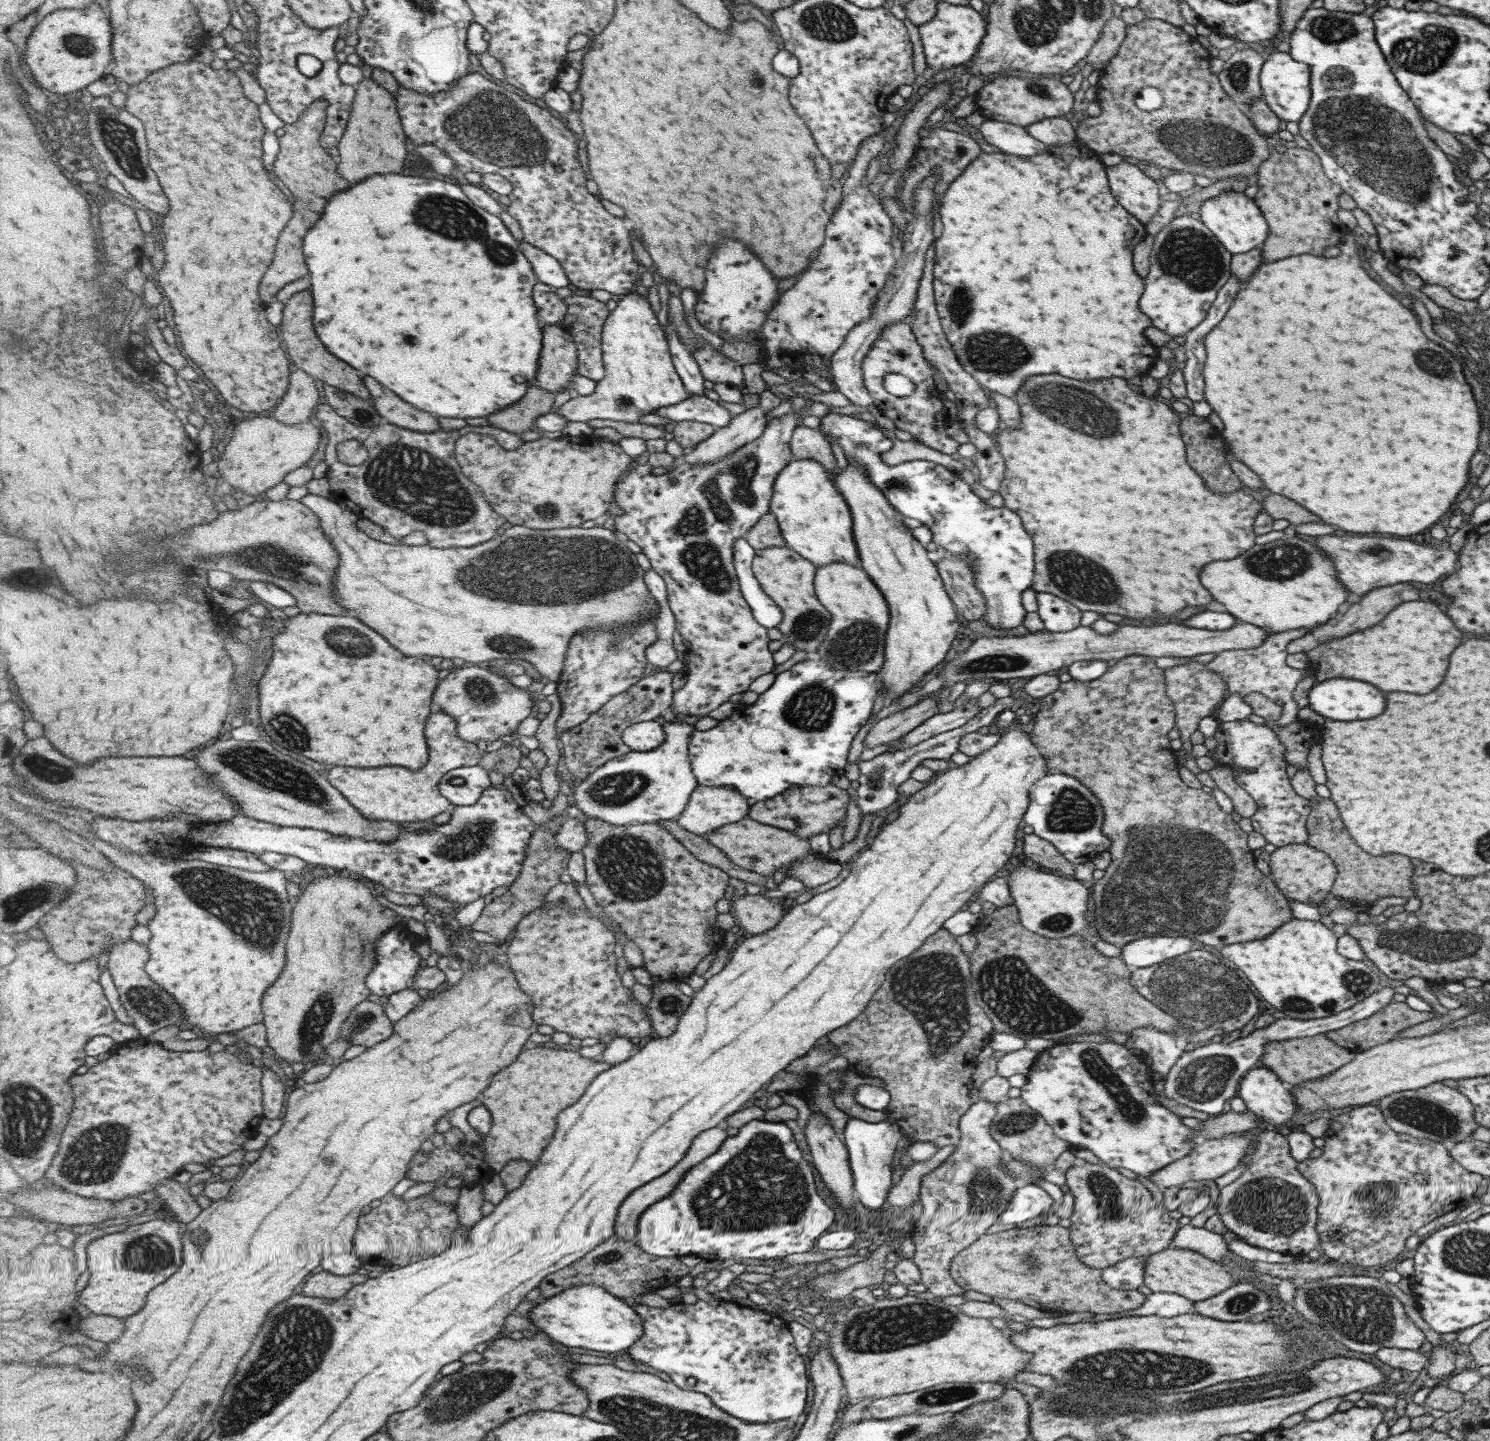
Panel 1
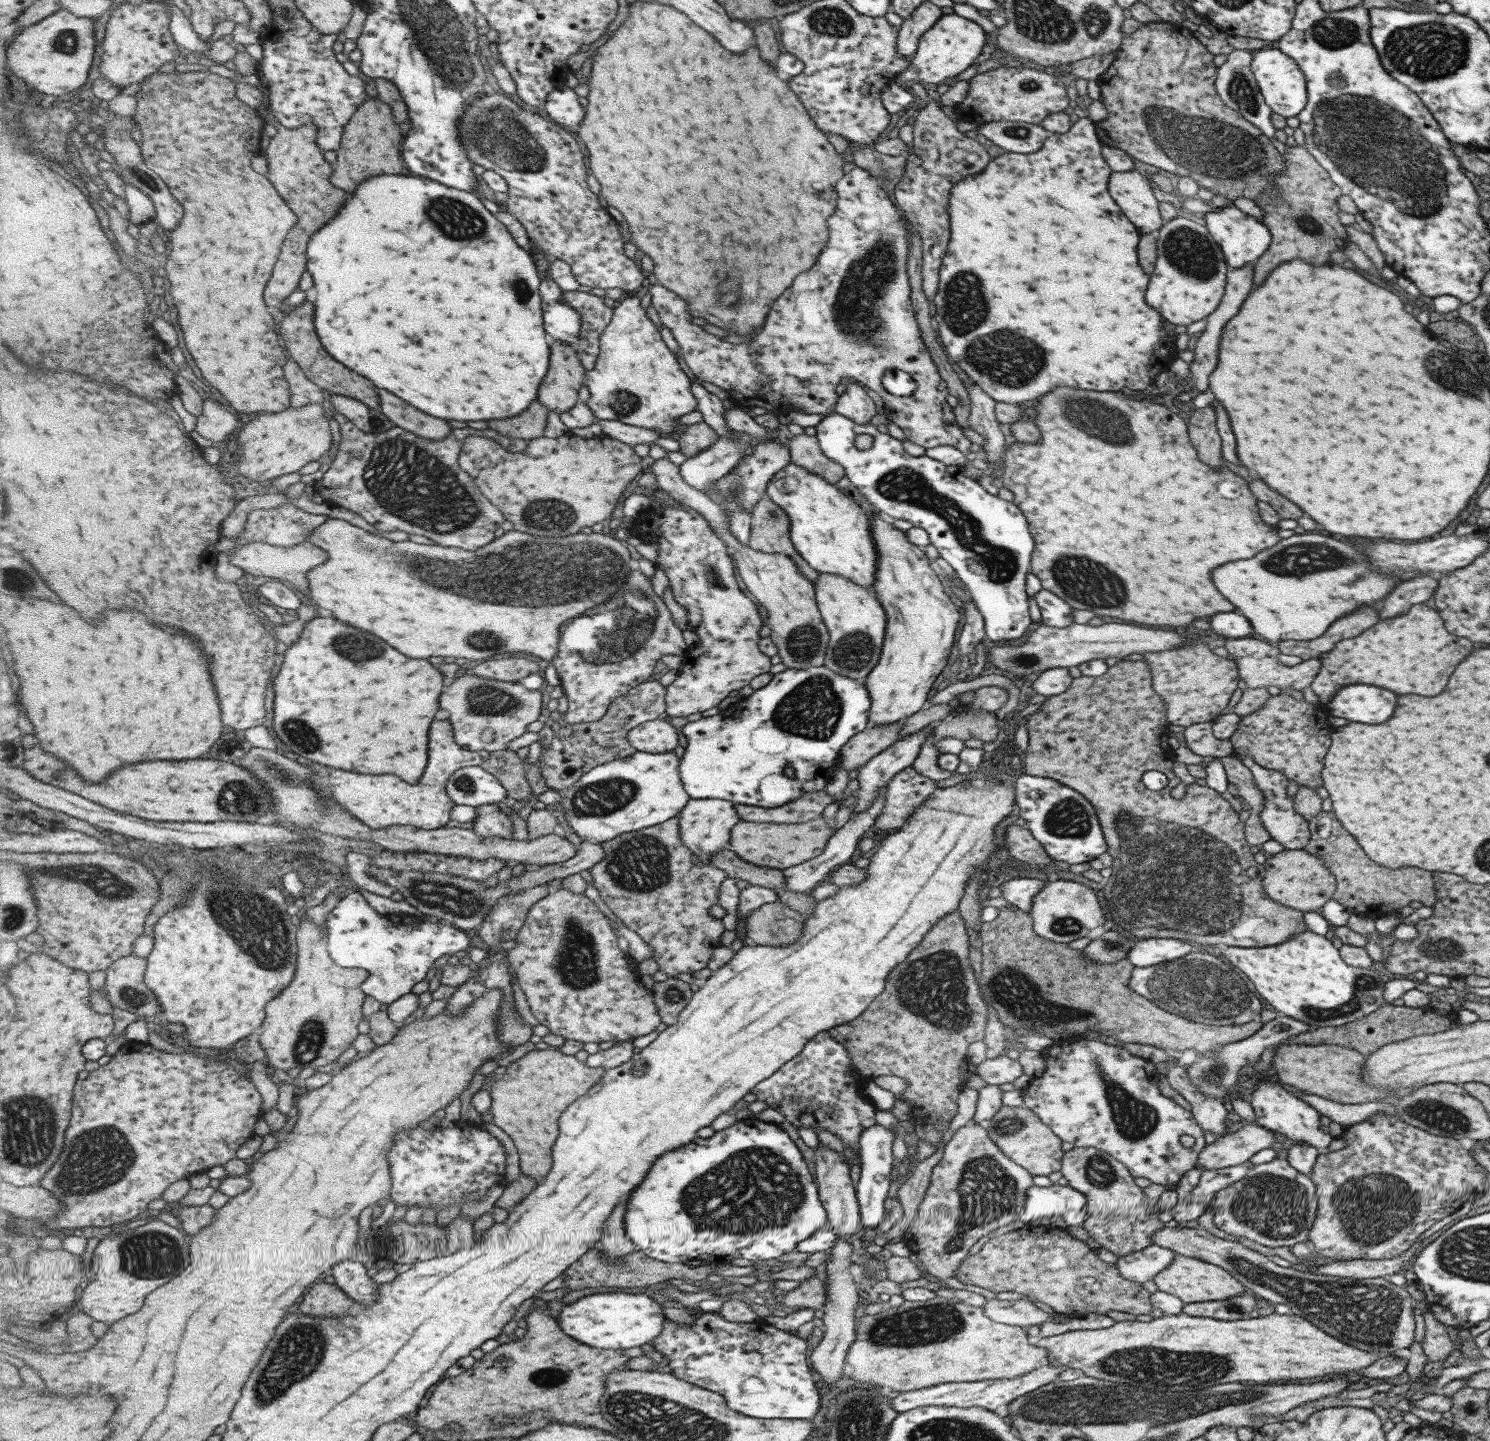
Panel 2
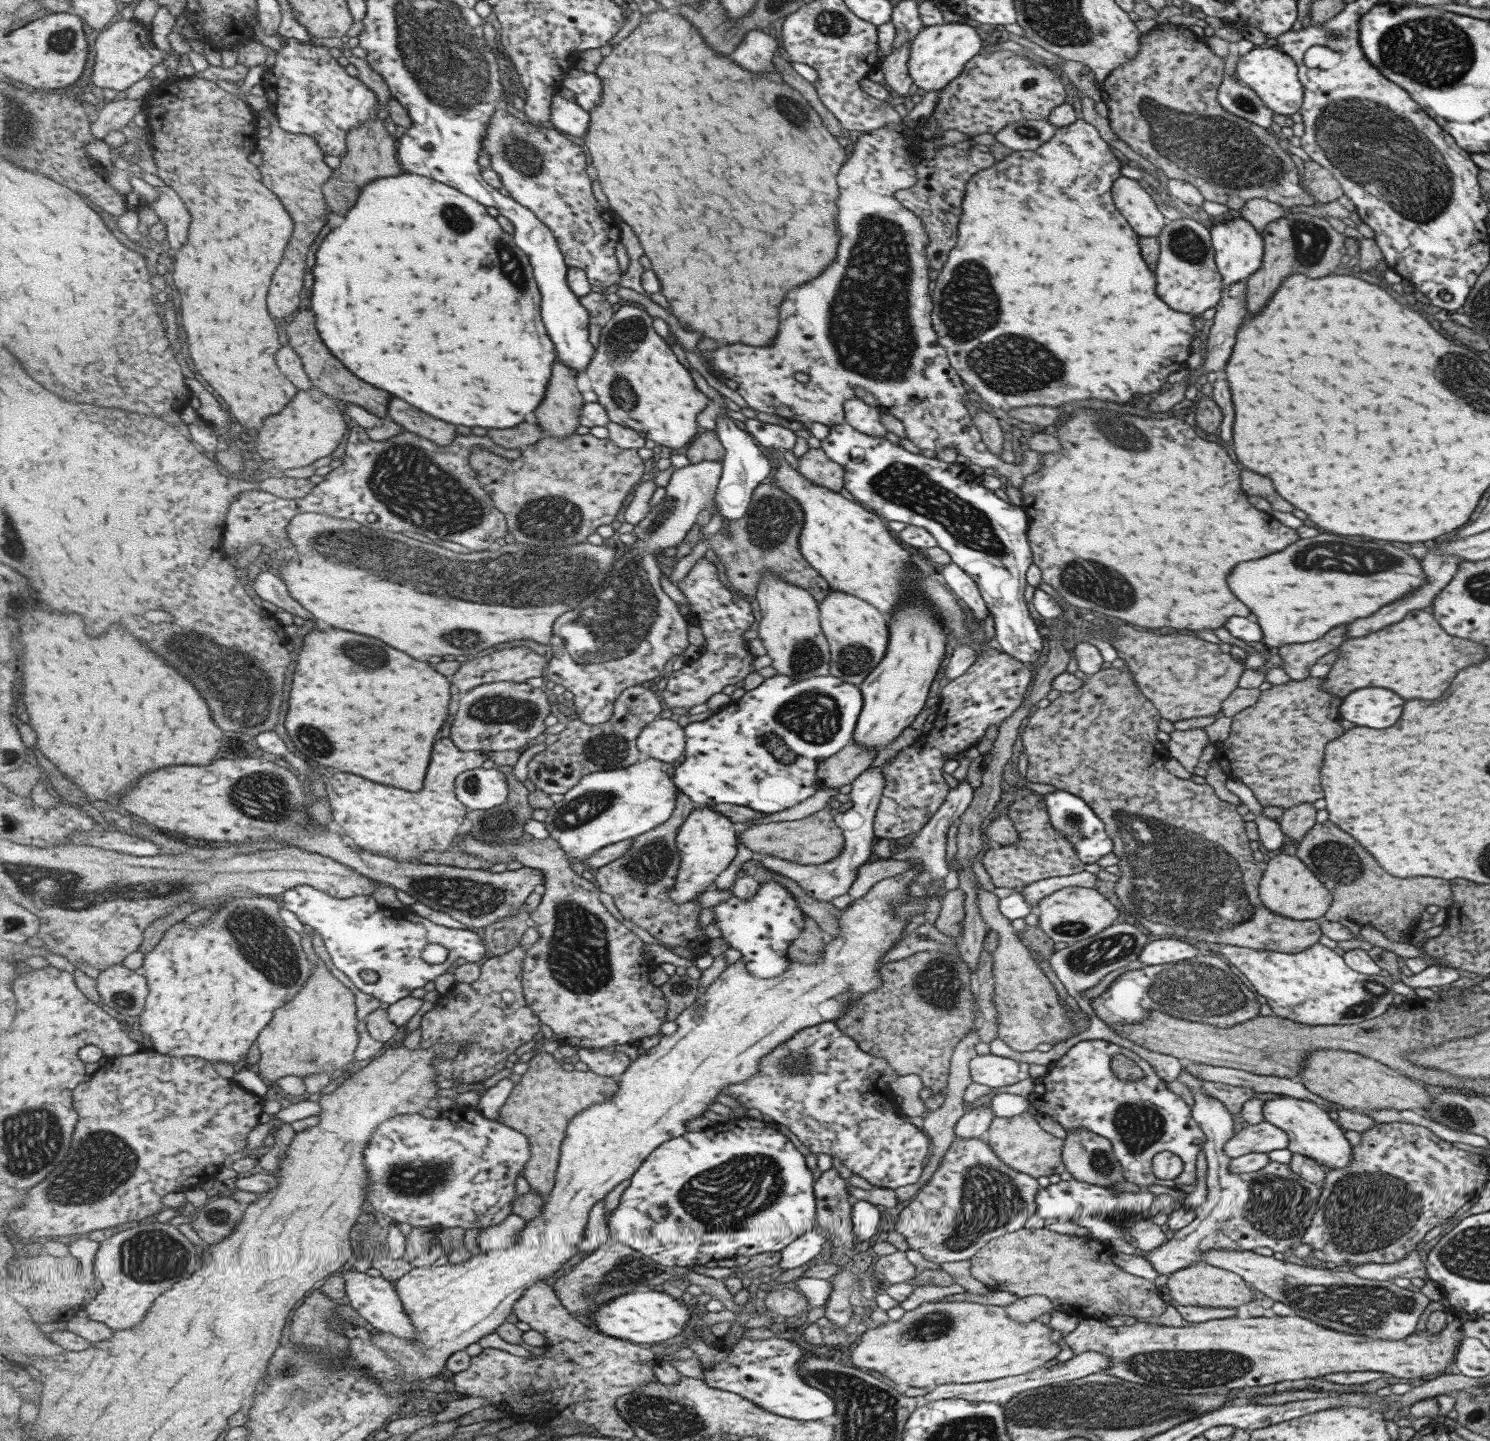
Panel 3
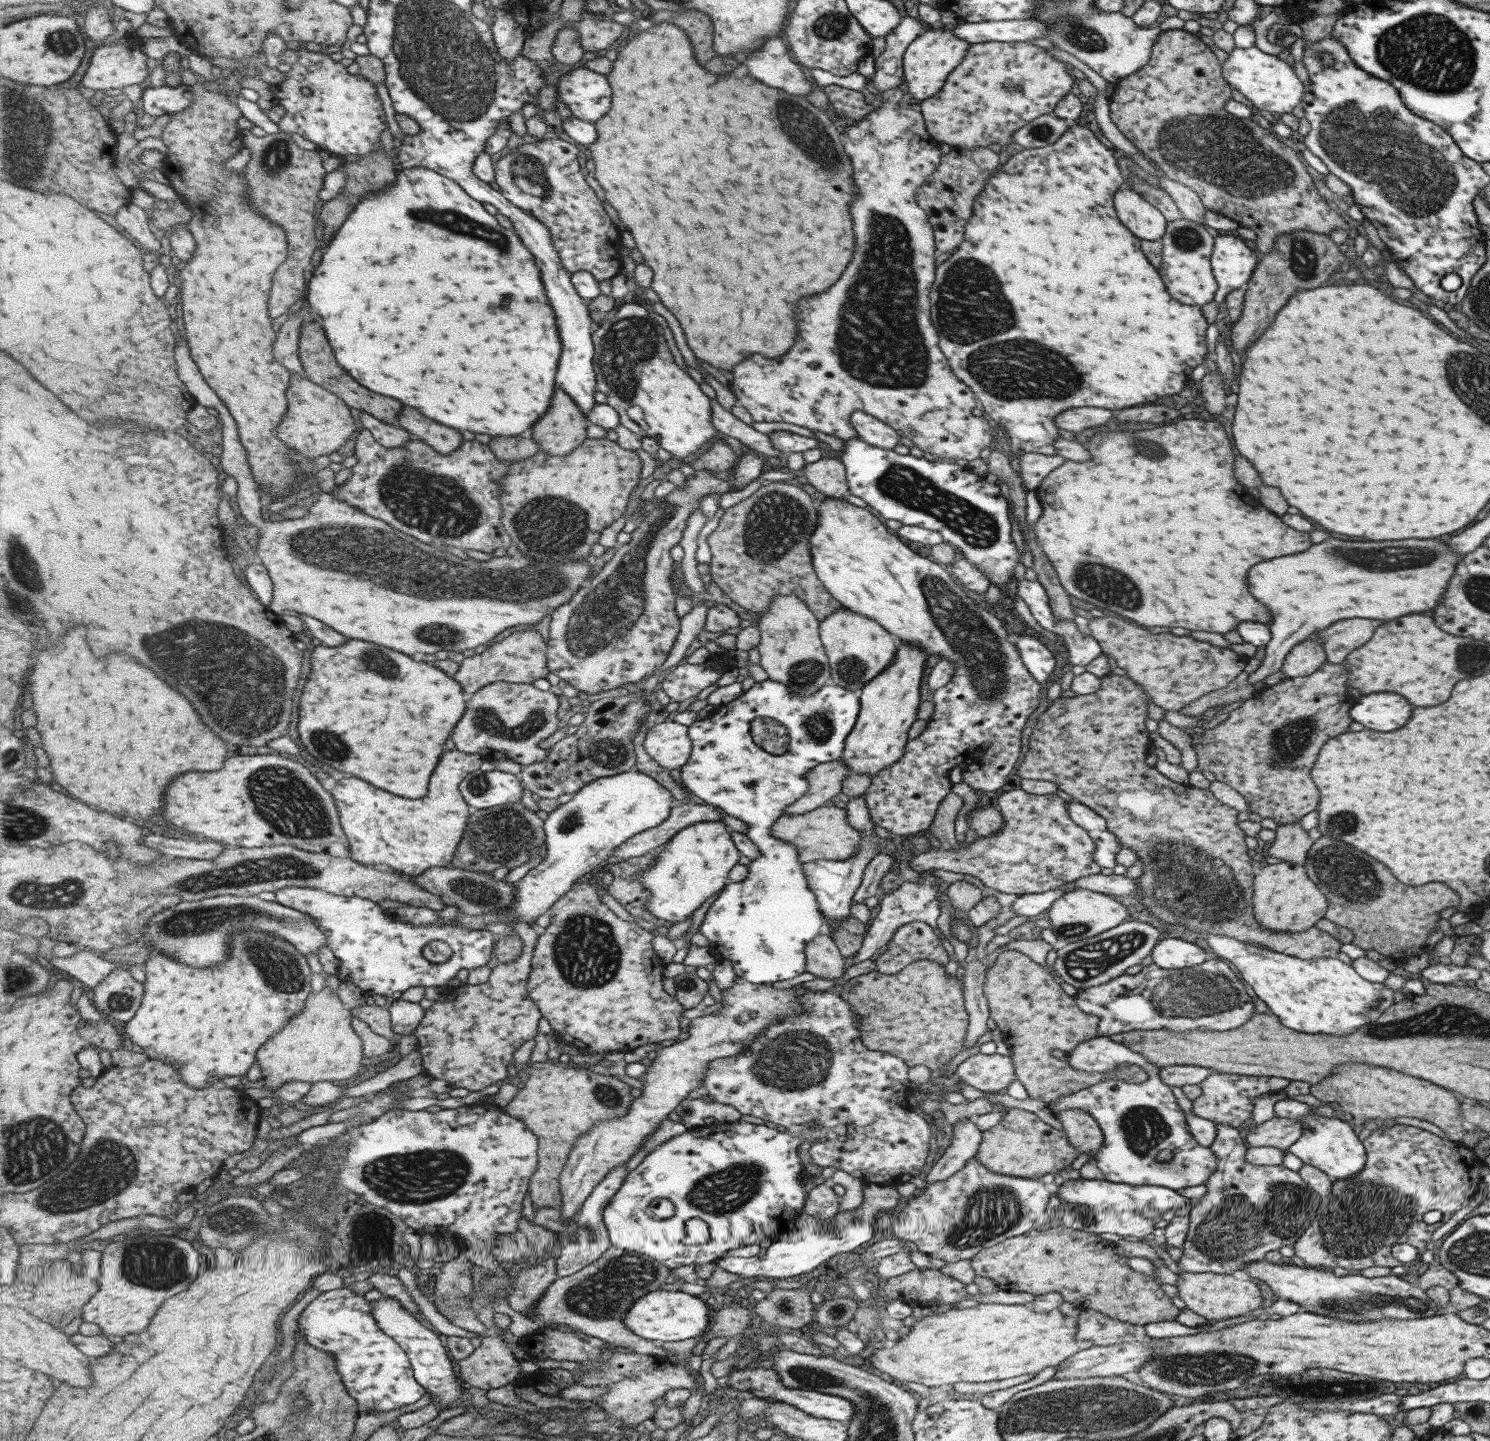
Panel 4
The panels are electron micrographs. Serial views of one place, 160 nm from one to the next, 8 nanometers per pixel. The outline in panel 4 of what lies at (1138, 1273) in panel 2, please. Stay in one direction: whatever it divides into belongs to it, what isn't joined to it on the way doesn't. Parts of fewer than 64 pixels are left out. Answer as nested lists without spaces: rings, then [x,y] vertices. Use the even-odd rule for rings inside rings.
[[[1225,1124],[1215,1125],[1215,1139],[1209,1146],[1217,1164],[1204,1182],[1206,1192],[1199,1202],[1191,1206],[1189,1229],[1181,1245],[1181,1257],[1176,1262],[1183,1272],[1215,1274],[1242,1270],[1244,1264],[1264,1259],[1269,1250],[1279,1250],[1292,1245],[1313,1221],[1320,1204],[1320,1196],[1301,1180],[1297,1172],[1283,1165],[1255,1166],[1245,1163],[1247,1145],[1239,1132]]]

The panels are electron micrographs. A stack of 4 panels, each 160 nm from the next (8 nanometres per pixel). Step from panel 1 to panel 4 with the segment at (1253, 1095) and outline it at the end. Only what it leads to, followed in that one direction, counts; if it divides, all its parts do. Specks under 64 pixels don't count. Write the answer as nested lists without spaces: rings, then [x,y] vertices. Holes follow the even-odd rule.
[[[1285,1098],[1277,1100],[1273,1106],[1275,1117],[1279,1119],[1291,1119],[1301,1121],[1303,1133],[1299,1139],[1286,1150],[1296,1156],[1303,1164],[1314,1166],[1324,1172],[1331,1181],[1343,1180],[1359,1172],[1365,1164],[1365,1150],[1362,1142],[1359,1142],[1357,1131],[1336,1118],[1323,1118],[1323,1116],[1311,1116],[1310,1106],[1301,1104],[1296,1100]]]

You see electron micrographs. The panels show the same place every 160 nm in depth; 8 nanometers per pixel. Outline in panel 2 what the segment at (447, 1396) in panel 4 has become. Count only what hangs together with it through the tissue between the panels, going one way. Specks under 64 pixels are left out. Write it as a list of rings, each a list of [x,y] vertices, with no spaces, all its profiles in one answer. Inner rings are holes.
[[[339,1262],[333,1268],[334,1282],[337,1283],[351,1298],[364,1305],[372,1304],[379,1298],[379,1285],[371,1280],[365,1264],[361,1262]]]

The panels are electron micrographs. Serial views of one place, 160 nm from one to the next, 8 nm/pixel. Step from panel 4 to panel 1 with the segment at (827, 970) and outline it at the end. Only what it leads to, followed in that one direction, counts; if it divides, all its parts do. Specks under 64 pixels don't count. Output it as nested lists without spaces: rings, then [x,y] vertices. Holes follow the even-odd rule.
[[[745,893],[731,897],[732,912],[737,916],[739,926],[751,935],[758,935],[775,926],[785,914],[788,906],[784,902],[769,900],[763,895]]]

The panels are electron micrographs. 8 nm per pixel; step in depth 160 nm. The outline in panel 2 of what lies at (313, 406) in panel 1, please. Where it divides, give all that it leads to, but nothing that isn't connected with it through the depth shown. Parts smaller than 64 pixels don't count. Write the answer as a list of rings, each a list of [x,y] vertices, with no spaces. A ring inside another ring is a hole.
[[[291,360],[286,363],[285,372],[291,390],[291,407],[299,408],[308,404],[321,404],[325,400],[322,388],[306,375],[298,362]]]

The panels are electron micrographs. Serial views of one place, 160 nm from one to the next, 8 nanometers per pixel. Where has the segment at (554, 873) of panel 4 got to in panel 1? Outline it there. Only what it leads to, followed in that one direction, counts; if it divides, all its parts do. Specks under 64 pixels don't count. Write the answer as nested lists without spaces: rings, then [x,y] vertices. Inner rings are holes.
[[[682,719],[665,721],[662,725],[667,730],[665,744],[649,752],[631,751],[618,757],[607,758],[601,768],[573,788],[573,809],[583,817],[601,819],[614,825],[653,824],[662,820],[678,819],[686,810],[694,790],[700,785],[690,756],[691,737],[696,729]]]

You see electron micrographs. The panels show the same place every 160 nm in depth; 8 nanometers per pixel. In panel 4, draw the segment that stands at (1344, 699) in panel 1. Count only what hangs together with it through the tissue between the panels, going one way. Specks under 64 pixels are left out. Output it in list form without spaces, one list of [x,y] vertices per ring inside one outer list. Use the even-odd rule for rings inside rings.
[[[1373,692],[1353,702],[1355,704],[1351,705],[1349,718],[1377,732],[1391,732],[1395,728],[1401,728],[1411,714],[1407,700],[1393,692]]]

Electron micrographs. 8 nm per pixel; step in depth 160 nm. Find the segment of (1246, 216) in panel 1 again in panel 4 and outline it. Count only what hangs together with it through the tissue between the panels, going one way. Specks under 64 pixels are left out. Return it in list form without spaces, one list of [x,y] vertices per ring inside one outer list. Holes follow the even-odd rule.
[[[1238,236],[1214,237],[1210,267],[1217,285],[1212,298],[1216,306],[1224,301],[1228,292],[1246,284],[1256,264],[1257,252],[1247,247]]]

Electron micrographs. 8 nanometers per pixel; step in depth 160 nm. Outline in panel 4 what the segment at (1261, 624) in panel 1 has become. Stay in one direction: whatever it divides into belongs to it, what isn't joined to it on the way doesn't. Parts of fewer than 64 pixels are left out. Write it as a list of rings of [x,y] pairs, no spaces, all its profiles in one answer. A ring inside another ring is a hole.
[[[1327,538],[1319,544],[1313,544],[1311,548],[1303,550],[1303,552],[1297,552],[1293,556],[1279,556],[1275,560],[1265,560],[1265,562],[1259,562],[1255,564],[1253,568],[1249,568],[1247,572],[1247,588],[1249,588],[1249,594],[1265,604],[1267,612],[1271,614],[1271,622],[1269,622],[1269,633],[1271,634],[1270,639],[1267,644],[1259,652],[1260,662],[1259,669],[1255,670],[1248,675],[1248,683],[1250,685],[1255,684],[1255,682],[1262,681],[1265,676],[1271,674],[1272,672],[1280,671],[1282,662],[1286,654],[1290,651],[1290,648],[1303,642],[1303,640],[1310,638],[1313,633],[1317,633],[1323,628],[1327,628],[1329,624],[1337,622],[1337,620],[1345,620],[1345,618],[1375,618],[1375,620],[1391,620],[1391,618],[1397,618],[1397,616],[1403,616],[1403,614],[1411,614],[1411,612],[1423,612],[1423,610],[1431,610],[1439,598],[1443,598],[1443,593],[1446,589],[1446,584],[1449,578],[1454,575],[1455,565],[1459,560],[1456,554],[1451,554],[1445,546],[1445,540],[1441,538],[1435,538],[1435,540],[1399,540],[1399,544],[1383,544],[1383,542],[1345,542],[1345,540],[1335,540],[1335,538]],[[1417,556],[1427,556],[1427,560],[1417,560]],[[1415,560],[1415,562],[1411,562]]]

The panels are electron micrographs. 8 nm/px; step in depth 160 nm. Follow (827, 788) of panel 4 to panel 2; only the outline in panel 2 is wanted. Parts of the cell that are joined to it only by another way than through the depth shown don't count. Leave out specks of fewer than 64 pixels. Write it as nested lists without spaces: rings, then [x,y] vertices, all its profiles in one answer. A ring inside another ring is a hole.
[[[899,720],[891,724],[865,727],[841,748],[835,769],[841,767],[850,771],[863,766],[870,758],[897,741],[902,723],[903,720]]]

